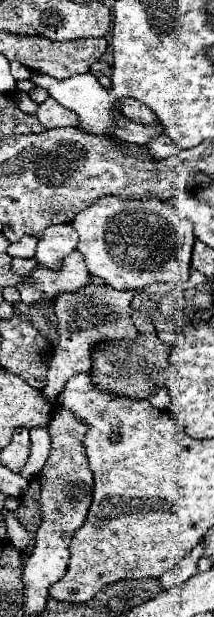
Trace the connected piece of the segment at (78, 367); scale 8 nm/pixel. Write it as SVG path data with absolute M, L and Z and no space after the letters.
M90 277L90 283L74 293L58 293L54 299L54 313L58 317L58 345L54 349L54 357L48 365L48 383L44 393L50 399L56 399L64 389L66 381L82 371L92 369L92 349L96 343L112 341L112 339L136 339L138 329L132 323L132 297L136 291L116 291L114 287Z

